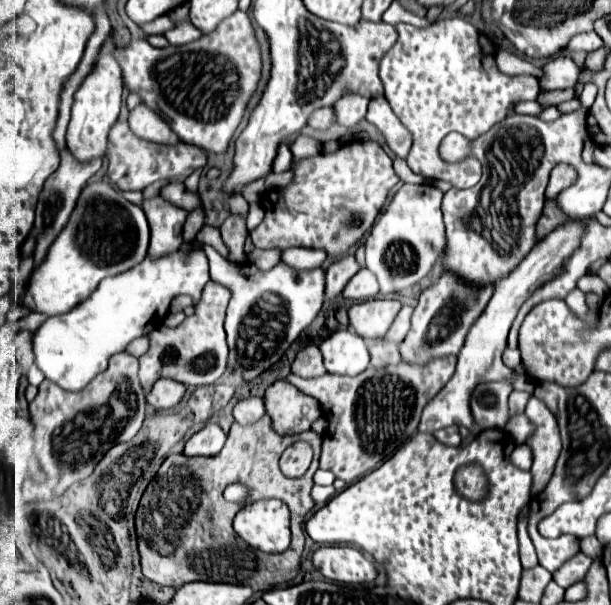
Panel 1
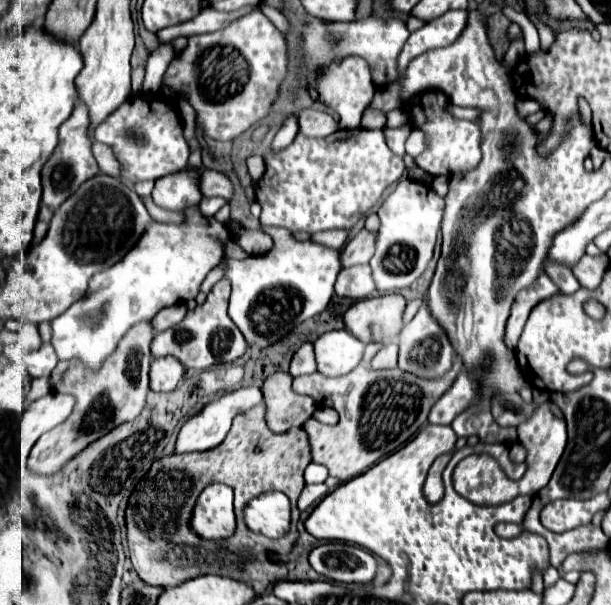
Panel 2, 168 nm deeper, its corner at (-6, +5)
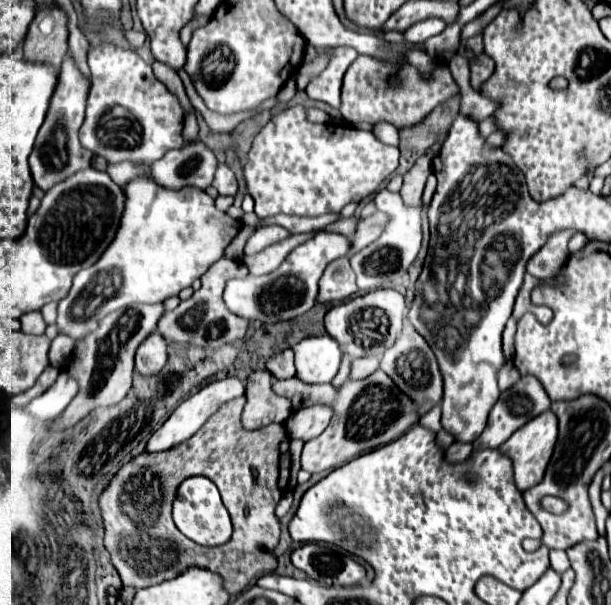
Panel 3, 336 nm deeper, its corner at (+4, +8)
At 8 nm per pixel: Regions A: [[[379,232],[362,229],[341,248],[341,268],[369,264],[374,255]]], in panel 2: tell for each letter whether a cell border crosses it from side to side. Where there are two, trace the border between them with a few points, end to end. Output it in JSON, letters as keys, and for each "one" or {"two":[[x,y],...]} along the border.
{"A":"one"}

